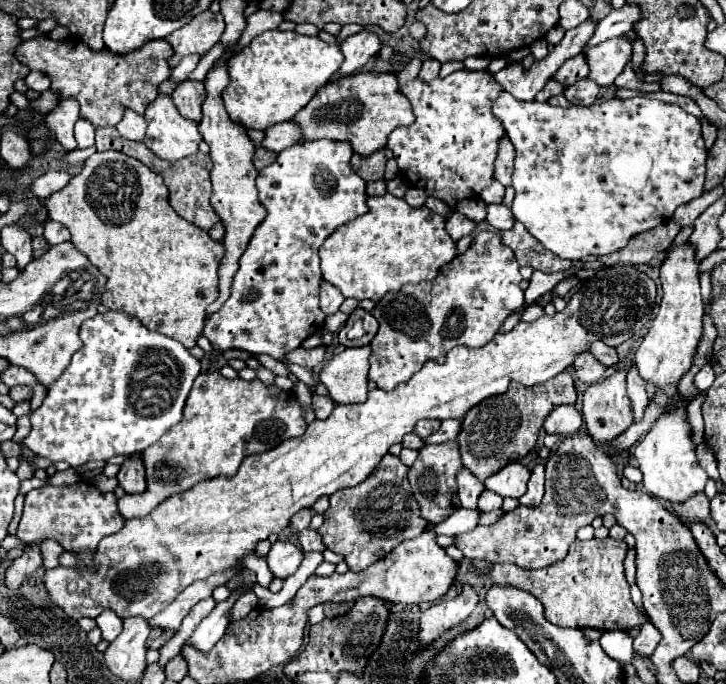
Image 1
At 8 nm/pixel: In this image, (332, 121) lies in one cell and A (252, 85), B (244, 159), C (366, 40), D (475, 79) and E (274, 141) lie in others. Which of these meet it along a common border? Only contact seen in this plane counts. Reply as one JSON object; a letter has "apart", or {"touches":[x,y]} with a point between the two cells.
{"A":{"touches":[311,98]},"B":"apart","C":{"touches":[353,72]},"D":{"touches":[412,110]},"E":{"touches":[298,128]}}

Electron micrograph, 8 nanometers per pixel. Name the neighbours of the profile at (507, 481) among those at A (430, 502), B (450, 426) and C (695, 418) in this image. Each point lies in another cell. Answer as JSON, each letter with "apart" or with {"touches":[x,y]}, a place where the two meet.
{"A":"apart","B":"apart","C":"apart"}

